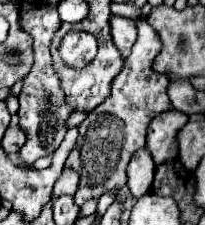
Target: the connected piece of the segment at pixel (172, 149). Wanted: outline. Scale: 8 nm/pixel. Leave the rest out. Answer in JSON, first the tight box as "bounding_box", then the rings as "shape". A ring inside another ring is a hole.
{"bounding_box":[147,110,189,166],"shape":[[[169,110],[153,118],[147,130],[147,150],[151,152],[155,166],[177,158],[175,134],[185,126],[187,120],[189,118],[185,114],[179,114],[177,110]]]}

